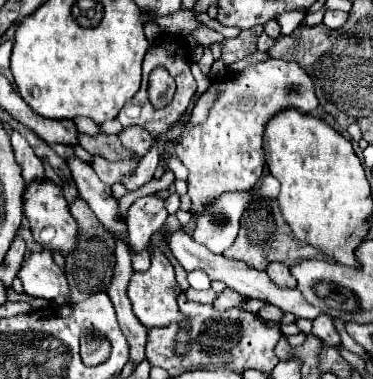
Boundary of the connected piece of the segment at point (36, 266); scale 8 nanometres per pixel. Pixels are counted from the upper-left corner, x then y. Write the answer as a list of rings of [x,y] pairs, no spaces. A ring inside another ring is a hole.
[[[46,249],[30,253],[24,259],[18,277],[22,281],[24,293],[30,297],[42,297],[48,301],[56,299],[58,295],[70,297],[64,271],[54,263],[52,253]]]

